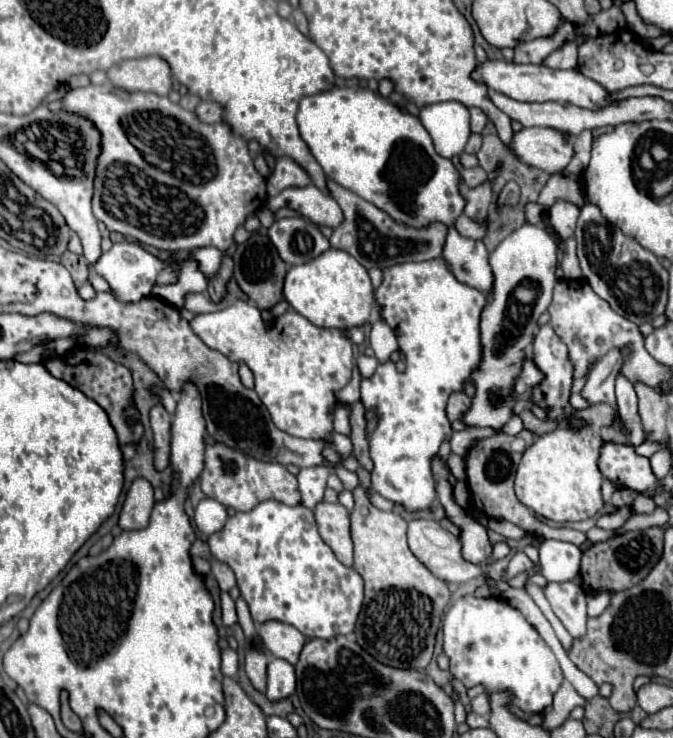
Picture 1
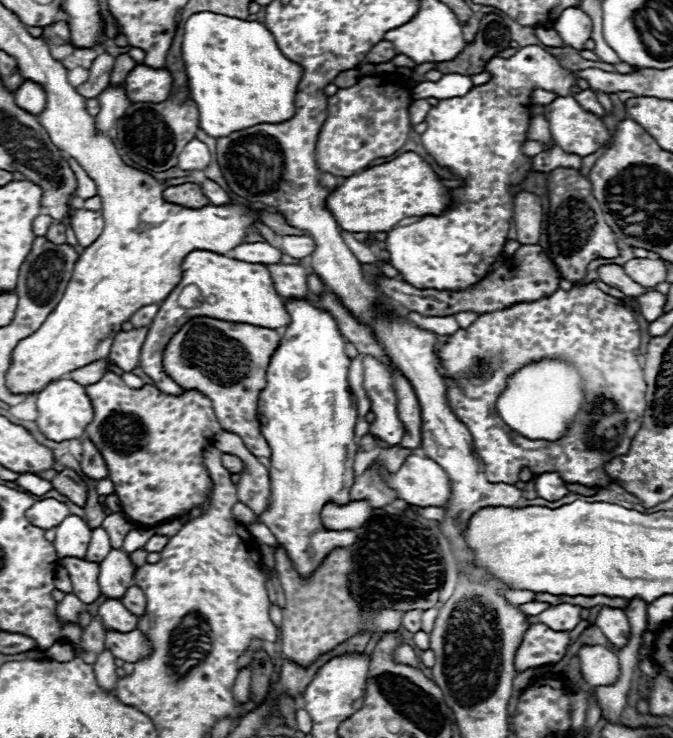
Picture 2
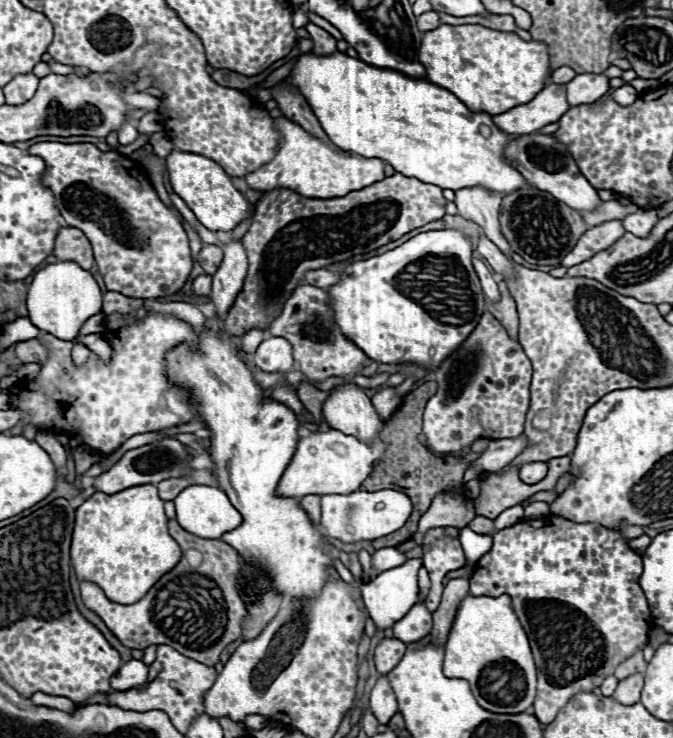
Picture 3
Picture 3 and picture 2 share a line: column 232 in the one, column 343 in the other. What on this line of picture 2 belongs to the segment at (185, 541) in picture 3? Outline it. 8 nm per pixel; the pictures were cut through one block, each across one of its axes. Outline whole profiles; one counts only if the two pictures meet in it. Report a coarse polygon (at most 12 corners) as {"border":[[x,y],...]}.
{"border":[[284,548],[282,654],[302,666],[358,630],[398,630],[402,612],[362,616],[348,548],[304,582]]}

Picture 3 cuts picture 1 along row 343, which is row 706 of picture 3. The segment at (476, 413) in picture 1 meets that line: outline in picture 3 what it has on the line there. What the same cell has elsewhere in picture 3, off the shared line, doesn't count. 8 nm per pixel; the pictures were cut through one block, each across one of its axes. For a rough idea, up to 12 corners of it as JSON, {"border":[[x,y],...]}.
{"border":[[466,596],[444,674],[526,712],[536,666],[510,596]]}

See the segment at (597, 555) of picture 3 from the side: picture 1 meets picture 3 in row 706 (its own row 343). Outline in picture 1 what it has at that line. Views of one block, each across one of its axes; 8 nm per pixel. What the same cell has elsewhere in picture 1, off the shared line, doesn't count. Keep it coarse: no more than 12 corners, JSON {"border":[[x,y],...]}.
{"border":[[548,324],[534,340],[532,358],[546,374],[532,392],[550,420],[570,420],[572,362]]}

